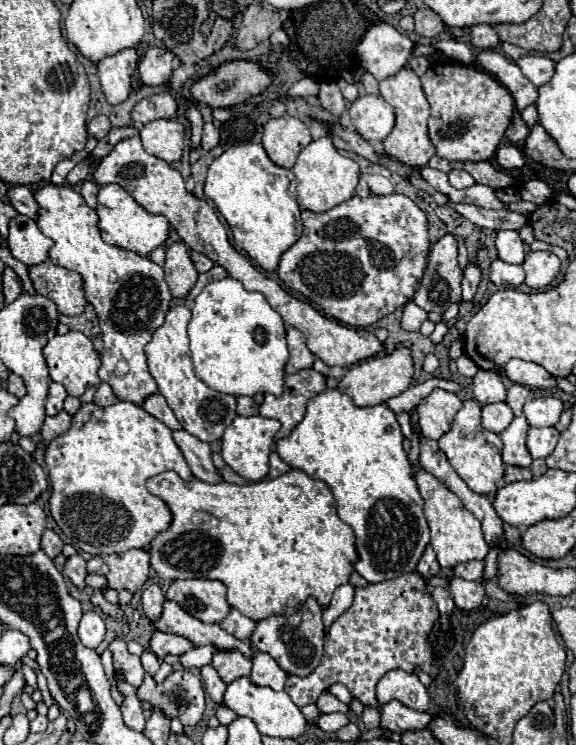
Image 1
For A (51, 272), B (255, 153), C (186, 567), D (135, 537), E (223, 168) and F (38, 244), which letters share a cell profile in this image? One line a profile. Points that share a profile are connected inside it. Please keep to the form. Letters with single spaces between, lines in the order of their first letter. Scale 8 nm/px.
A
B E
C
D
F

